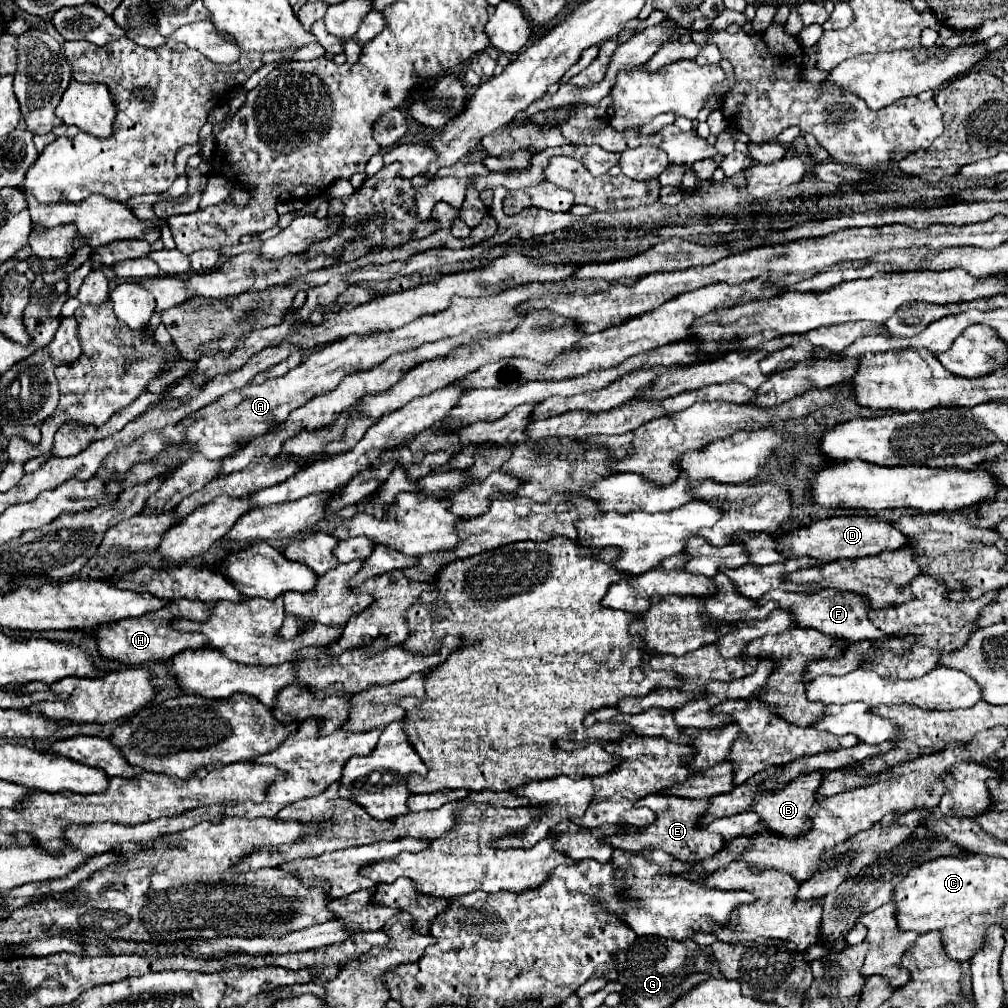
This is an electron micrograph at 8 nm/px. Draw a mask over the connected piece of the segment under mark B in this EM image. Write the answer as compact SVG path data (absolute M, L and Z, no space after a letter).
M819 771L807 773L807 775L799 775L787 787L757 797L757 801L753 803L753 811L761 817L761 821L771 831L775 831L775 833L779 833L779 835L783 835L787 839L795 839L795 835L805 835L807 827L811 827L809 809L819 801L817 799L817 791L819 791L821 783L823 783L823 773L819 773Z

